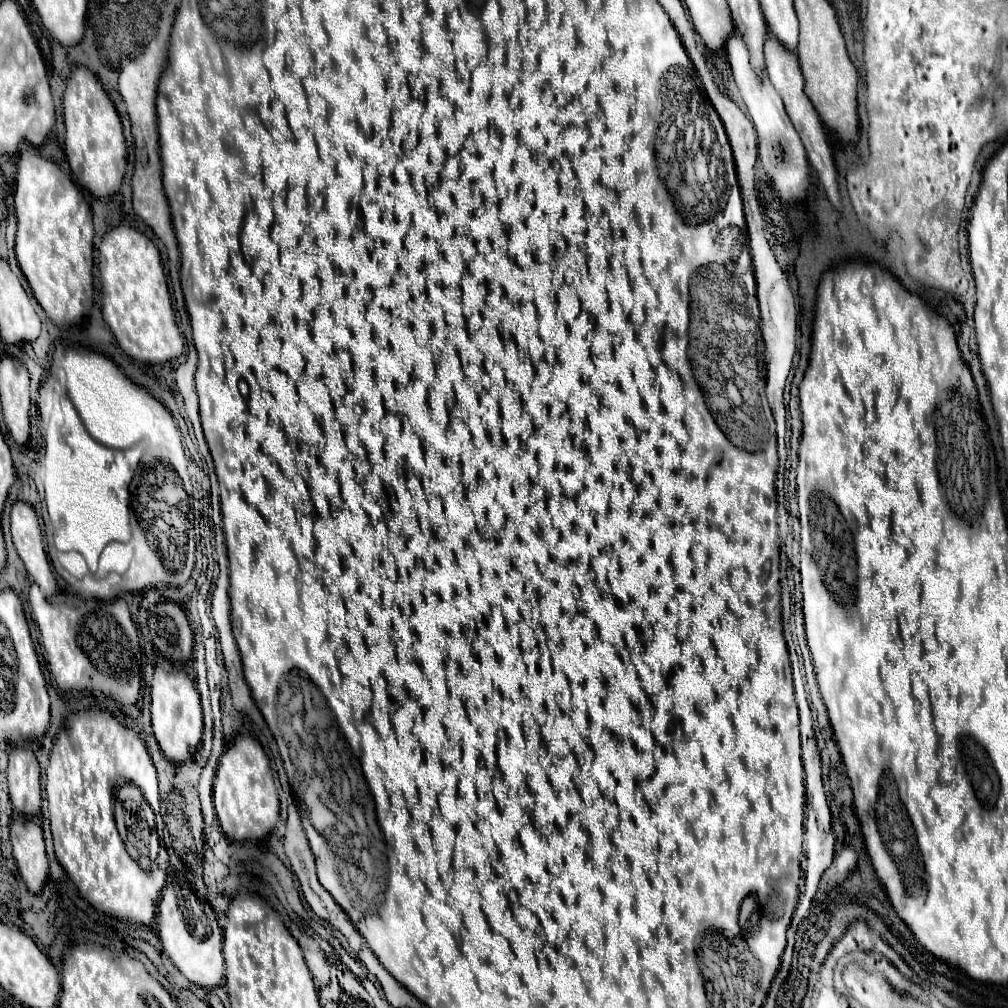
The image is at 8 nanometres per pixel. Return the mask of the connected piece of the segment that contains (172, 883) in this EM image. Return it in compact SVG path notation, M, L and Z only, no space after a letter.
M169 873L167 885L159 897L157 935L167 957L191 983L211 989L223 981L225 977L225 961L221 951L223 929L219 927L211 905L203 901L197 893L191 893L191 887L175 873Z

